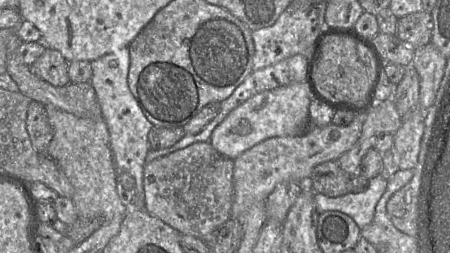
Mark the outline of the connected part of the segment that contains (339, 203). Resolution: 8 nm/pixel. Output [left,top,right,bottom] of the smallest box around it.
[314,175,387,229]

